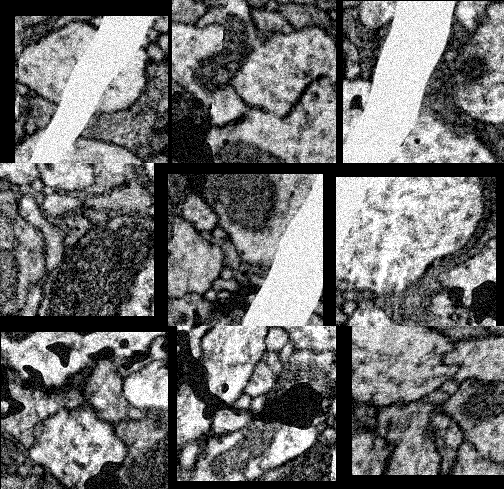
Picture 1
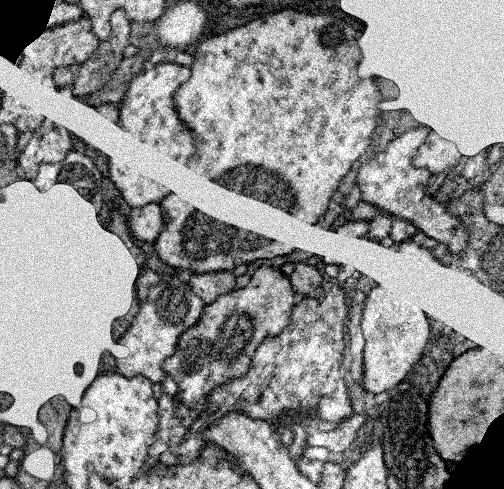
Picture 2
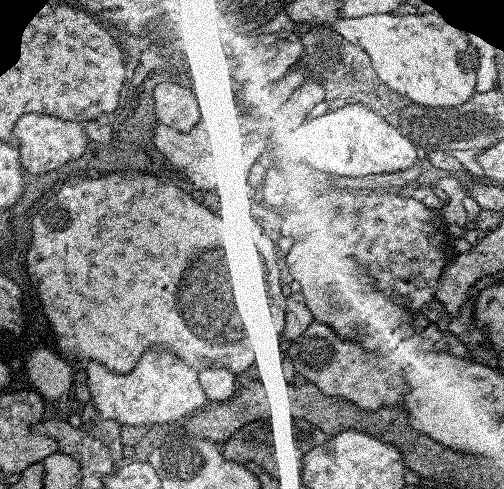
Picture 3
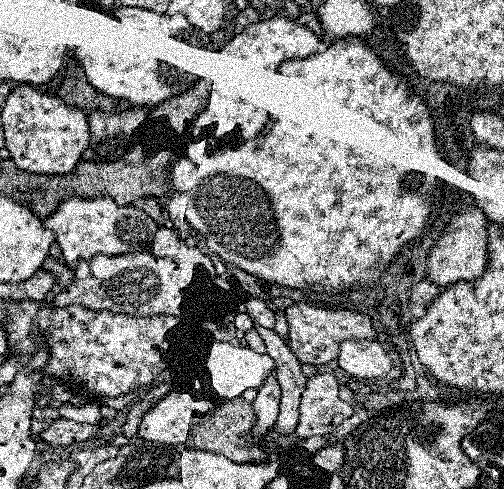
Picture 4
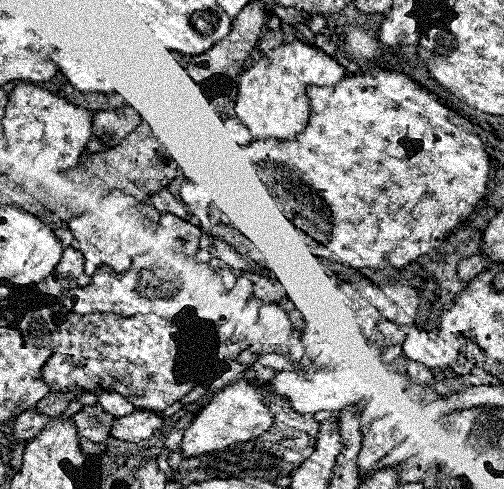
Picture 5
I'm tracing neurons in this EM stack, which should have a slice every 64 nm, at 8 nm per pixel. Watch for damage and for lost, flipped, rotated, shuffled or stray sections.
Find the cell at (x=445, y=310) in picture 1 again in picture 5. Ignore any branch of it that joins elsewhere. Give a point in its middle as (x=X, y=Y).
(x=469, y=269)

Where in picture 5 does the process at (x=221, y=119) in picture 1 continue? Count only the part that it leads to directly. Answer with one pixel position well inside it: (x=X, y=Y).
(x=236, y=132)

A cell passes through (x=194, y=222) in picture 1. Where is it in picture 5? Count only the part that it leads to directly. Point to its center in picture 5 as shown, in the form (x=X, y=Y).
(x=183, y=236)

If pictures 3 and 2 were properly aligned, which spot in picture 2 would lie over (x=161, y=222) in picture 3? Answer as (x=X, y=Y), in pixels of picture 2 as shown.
(x=328, y=138)

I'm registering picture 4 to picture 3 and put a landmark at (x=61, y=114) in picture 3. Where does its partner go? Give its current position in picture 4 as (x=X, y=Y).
(x=458, y=288)

